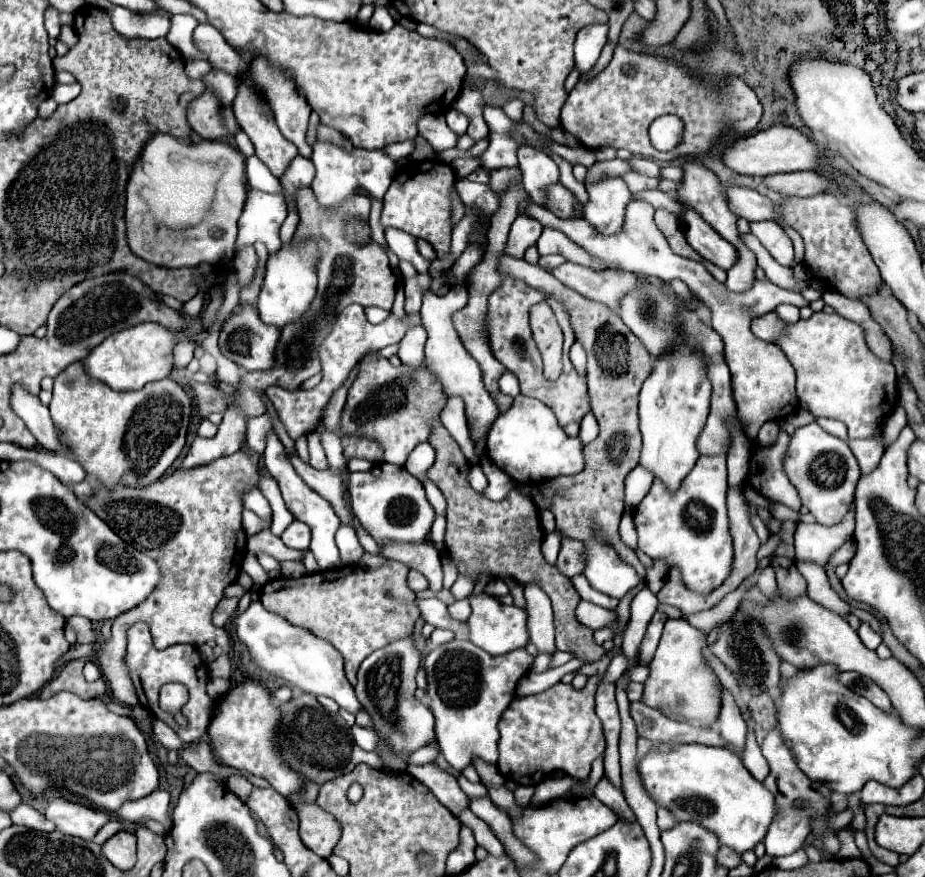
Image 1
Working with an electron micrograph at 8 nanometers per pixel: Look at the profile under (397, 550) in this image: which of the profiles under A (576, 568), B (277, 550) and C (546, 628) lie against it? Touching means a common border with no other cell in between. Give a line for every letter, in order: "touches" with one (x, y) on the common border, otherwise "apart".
A: apart
B: apart
C: apart

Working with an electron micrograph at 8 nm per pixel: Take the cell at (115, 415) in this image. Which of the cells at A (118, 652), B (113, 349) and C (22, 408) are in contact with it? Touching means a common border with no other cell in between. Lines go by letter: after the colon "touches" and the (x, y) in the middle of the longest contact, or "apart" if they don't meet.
A: touches (128, 486)
B: touches (111, 387)
C: touches (56, 429)

